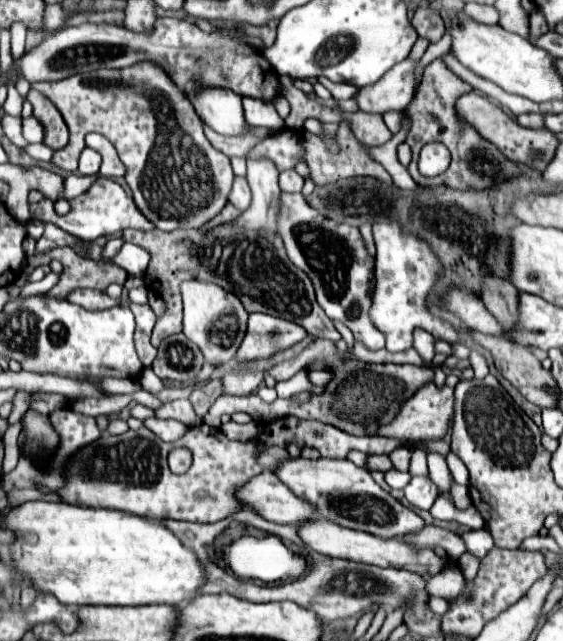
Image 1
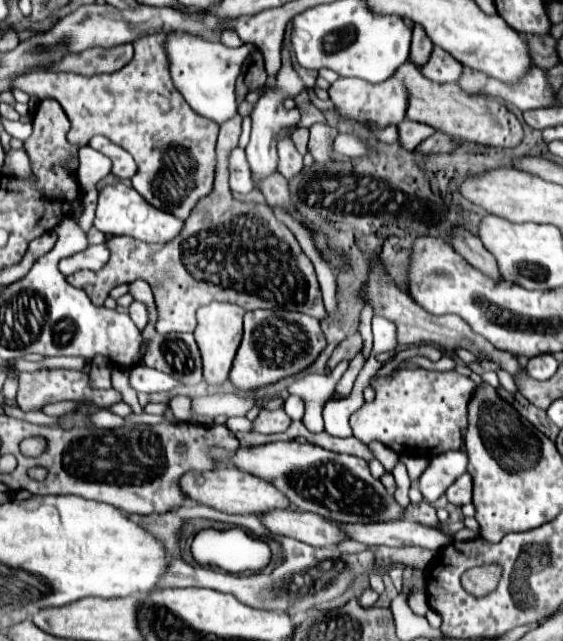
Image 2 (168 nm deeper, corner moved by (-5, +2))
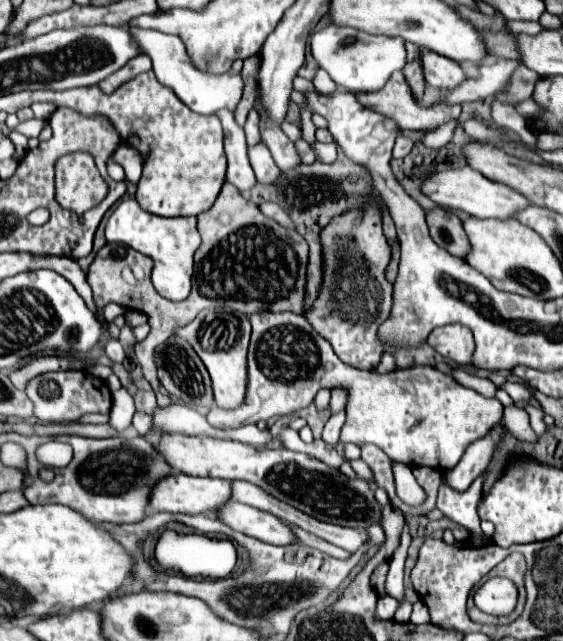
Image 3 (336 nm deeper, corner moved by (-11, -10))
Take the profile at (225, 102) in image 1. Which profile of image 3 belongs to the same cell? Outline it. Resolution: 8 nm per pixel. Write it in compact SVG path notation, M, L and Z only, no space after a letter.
M130 28L130 32L132 32L132 36L136 36L136 42L140 44L140 50L152 58L152 70L154 70L156 78L158 78L164 86L172 88L174 94L176 94L192 112L208 116L208 114L216 114L218 110L230 110L230 112L236 110L236 106L238 106L238 102L240 102L240 98L242 98L242 88L244 88L242 74L232 74L232 72L212 74L212 72L208 72L208 70L200 70L200 68L192 62L190 54L188 54L188 50L186 50L186 46L184 46L184 42L182 42L178 36L162 34L162 32L156 32L156 30L138 30L138 28Z

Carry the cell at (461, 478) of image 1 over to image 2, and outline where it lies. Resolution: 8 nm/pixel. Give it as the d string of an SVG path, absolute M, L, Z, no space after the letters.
M450 450L444 454L438 454L436 458L430 460L428 468L420 476L420 492L426 502L438 500L446 488L466 472L468 466L468 456L464 450Z

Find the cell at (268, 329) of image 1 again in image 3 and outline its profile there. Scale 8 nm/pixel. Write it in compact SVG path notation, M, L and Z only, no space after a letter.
M262 312L250 318L252 322L252 340L248 350L248 388L246 400L234 408L224 412L210 412L208 422L216 428L238 428L244 424L256 424L260 420L268 420L272 416L286 416L296 412L302 406L312 402L312 396L320 388L348 388L348 418L342 426L342 442L352 442L356 446L374 444L384 450L394 462L402 462L408 466L430 466L440 472L454 468L454 464L464 456L466 448L484 438L500 420L502 406L496 398L486 398L472 388L464 388L452 380L450 374L442 374L432 366L418 366L410 370L394 370L390 374L372 374L366 370L352 368L344 364L332 346L312 328L304 316L292 312Z

